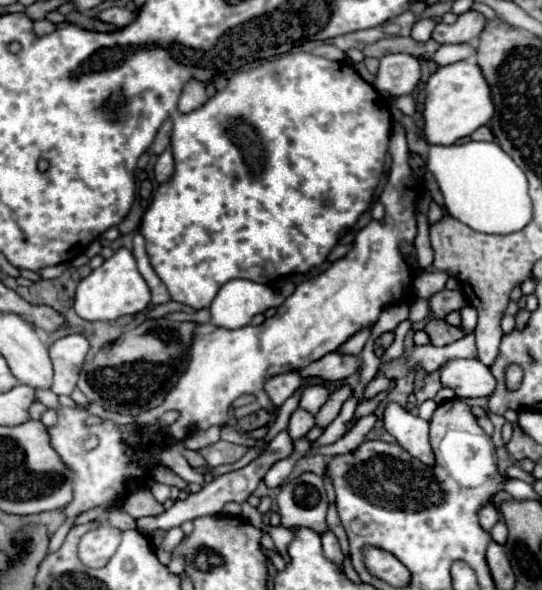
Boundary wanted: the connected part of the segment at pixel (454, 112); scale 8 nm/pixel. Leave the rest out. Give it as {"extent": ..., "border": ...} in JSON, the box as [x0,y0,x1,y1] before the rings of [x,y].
{"extent":[424,62,494,144],"border":[[[456,62],[442,66],[430,76],[426,84],[426,108],[424,108],[424,138],[428,144],[454,144],[460,138],[470,136],[476,128],[490,122],[494,116],[494,100],[490,86],[478,64]]]}

